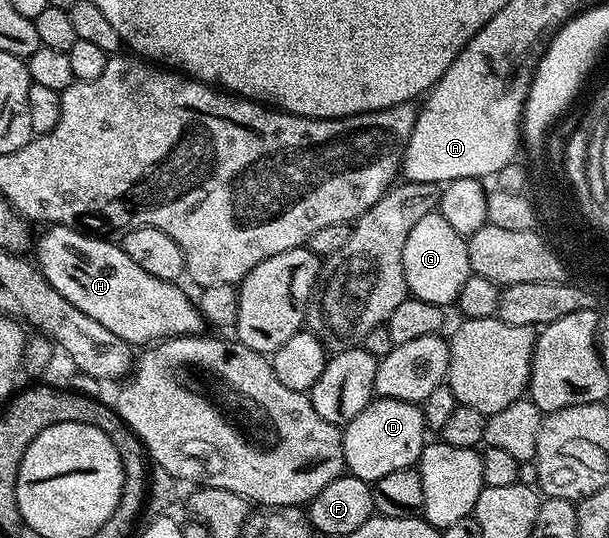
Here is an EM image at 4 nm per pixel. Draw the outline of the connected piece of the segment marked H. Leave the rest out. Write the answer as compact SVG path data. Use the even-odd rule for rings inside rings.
M50 224L47 229L38 240L36 259L42 277L73 308L100 322L104 330L112 330L131 346L149 346L171 336L192 336L203 331L202 314L192 296L181 292L177 283L156 278L136 266L121 243L65 224Z

